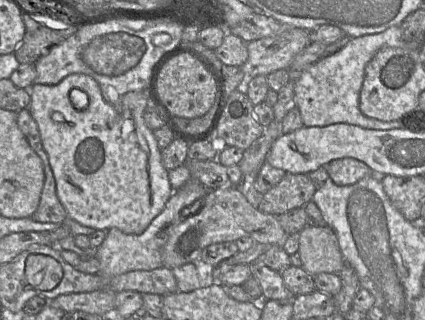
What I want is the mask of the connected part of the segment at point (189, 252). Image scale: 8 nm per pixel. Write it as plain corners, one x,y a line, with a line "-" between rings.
235,185
210,190
205,204
193,216
176,226
162,248
162,267
173,269
188,263
197,263
207,246
220,242
250,237
255,243
280,245
288,234
278,217
253,207

